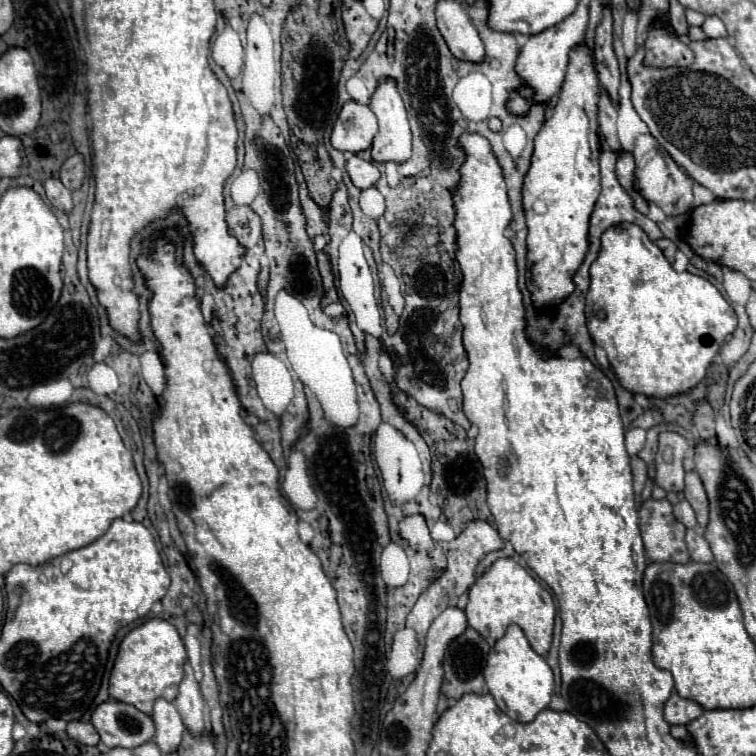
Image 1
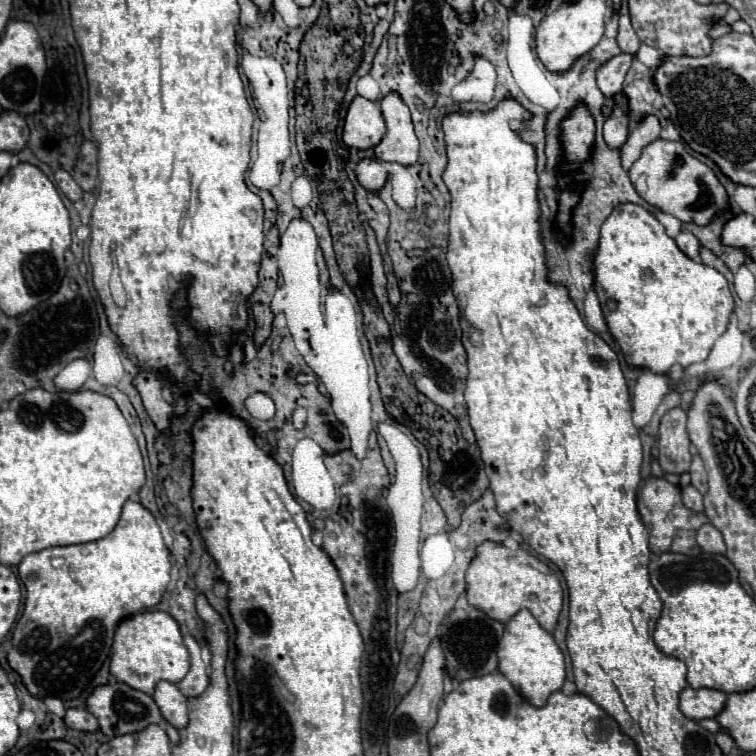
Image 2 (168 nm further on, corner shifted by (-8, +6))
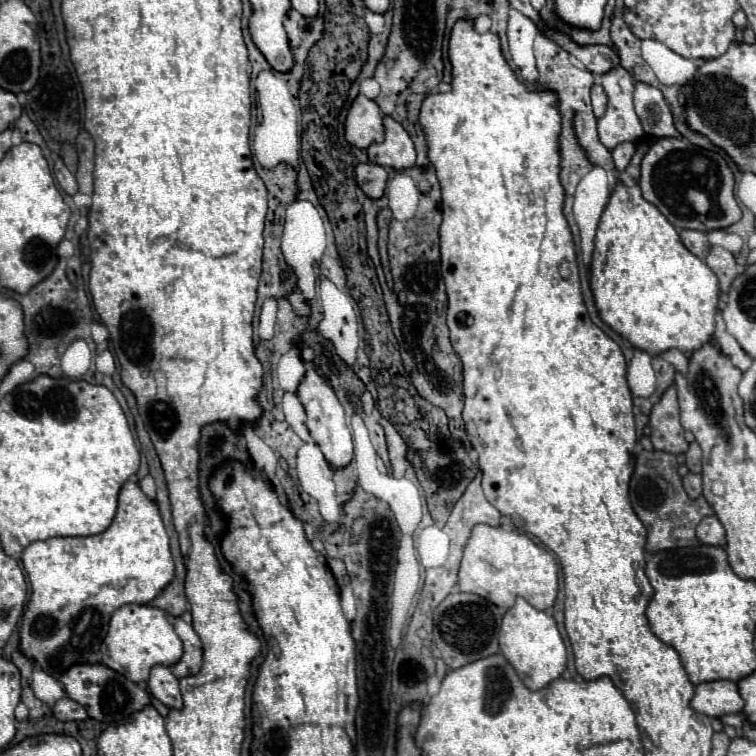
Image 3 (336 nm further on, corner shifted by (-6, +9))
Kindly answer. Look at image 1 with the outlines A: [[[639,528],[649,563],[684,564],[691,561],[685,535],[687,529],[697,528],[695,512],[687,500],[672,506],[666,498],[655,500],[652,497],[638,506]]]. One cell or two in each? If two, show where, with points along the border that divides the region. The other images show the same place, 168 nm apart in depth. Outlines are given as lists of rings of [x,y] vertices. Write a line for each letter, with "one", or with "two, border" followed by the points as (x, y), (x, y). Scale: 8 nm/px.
A: two, border (673, 506), (672, 514), (686, 529)

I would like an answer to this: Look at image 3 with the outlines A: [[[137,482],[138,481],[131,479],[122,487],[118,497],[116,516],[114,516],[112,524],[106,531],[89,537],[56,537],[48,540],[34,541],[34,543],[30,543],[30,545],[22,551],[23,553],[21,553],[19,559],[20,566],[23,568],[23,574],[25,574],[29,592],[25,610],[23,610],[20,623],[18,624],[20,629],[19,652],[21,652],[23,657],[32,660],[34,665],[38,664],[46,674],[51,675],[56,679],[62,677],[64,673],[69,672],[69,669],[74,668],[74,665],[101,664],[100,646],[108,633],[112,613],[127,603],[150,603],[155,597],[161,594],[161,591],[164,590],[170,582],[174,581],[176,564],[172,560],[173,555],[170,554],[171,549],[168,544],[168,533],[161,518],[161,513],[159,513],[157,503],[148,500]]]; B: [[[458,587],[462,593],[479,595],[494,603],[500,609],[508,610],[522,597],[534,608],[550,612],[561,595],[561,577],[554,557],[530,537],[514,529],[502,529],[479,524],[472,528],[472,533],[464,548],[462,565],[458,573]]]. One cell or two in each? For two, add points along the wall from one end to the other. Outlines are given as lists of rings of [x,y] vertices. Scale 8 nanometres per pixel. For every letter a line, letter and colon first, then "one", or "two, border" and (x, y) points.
A: one
B: one

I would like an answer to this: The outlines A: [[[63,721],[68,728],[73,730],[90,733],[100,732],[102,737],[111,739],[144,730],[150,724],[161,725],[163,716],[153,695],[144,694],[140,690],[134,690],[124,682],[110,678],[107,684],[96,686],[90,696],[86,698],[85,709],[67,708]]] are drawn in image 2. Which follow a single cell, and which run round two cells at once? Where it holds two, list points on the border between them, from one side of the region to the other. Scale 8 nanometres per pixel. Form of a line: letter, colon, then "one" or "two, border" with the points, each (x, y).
A: two, border (84, 709), (87, 709), (97, 719), (100, 731)

